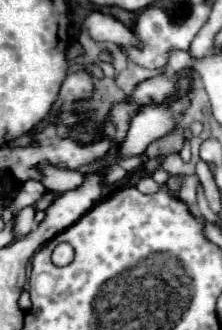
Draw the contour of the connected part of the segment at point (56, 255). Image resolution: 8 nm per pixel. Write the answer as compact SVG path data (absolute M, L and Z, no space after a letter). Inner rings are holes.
M58 244L52 252L52 262L56 266L66 266L72 262L72 258L74 258L74 248L70 244Z

